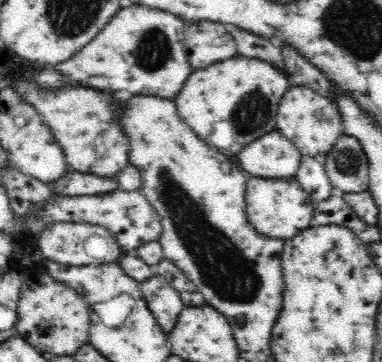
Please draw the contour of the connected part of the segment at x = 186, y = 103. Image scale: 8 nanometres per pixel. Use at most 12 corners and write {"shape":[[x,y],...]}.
{"shape":[[235,56],[195,70],[173,101],[231,156],[275,130],[291,82]]}

